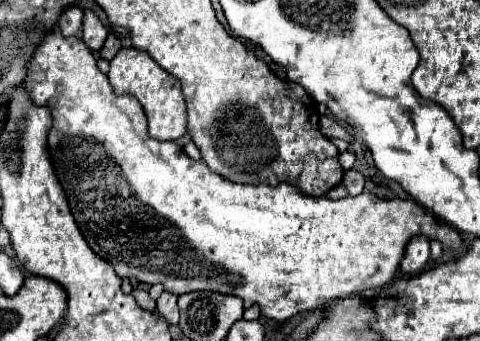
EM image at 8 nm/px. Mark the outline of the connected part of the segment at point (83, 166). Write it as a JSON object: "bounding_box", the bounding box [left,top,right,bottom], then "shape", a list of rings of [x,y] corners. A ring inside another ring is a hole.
{"bounding_box":[24,33,464,321],"shape":[[[52,33],[50,37],[46,37],[46,41],[42,41],[42,45],[38,45],[38,53],[34,53],[34,57],[30,61],[30,73],[26,75],[24,85],[30,93],[30,97],[34,99],[34,103],[48,105],[52,109],[54,125],[52,125],[52,131],[48,137],[48,149],[50,149],[50,157],[52,157],[56,175],[58,175],[58,179],[64,187],[64,193],[68,197],[72,215],[74,215],[86,243],[92,247],[92,251],[96,255],[100,255],[114,267],[114,271],[120,279],[136,279],[146,285],[162,283],[164,291],[170,291],[174,295],[184,295],[190,291],[218,291],[224,295],[236,295],[244,301],[244,307],[258,303],[262,315],[266,315],[270,319],[284,321],[298,313],[324,307],[330,301],[344,299],[352,293],[388,285],[400,269],[400,261],[404,259],[410,239],[414,239],[416,235],[424,235],[428,241],[440,241],[444,253],[458,255],[464,251],[464,241],[462,241],[460,233],[456,229],[452,229],[450,225],[438,221],[432,213],[428,213],[420,203],[416,203],[412,199],[385,199],[379,198],[374,193],[372,198],[370,192],[363,192],[356,197],[344,197],[344,199],[334,201],[328,197],[318,197],[318,199],[302,197],[302,193],[298,193],[298,189],[290,189],[290,185],[286,185],[286,183],[280,183],[276,187],[240,185],[240,183],[226,181],[224,177],[212,173],[204,161],[188,159],[186,153],[174,141],[158,141],[158,139],[146,137],[146,115],[142,113],[142,107],[138,105],[138,101],[134,101],[134,97],[118,97],[112,93],[108,77],[98,69],[92,51],[78,37],[62,37],[60,33]],[[102,231],[106,233],[104,237],[100,237]]]}

